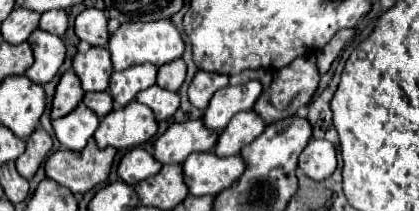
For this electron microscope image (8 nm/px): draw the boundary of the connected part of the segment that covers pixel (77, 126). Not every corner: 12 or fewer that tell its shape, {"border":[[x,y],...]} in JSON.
{"border":[[79,104],[53,120],[67,150],[83,150],[99,126],[93,110]]}

